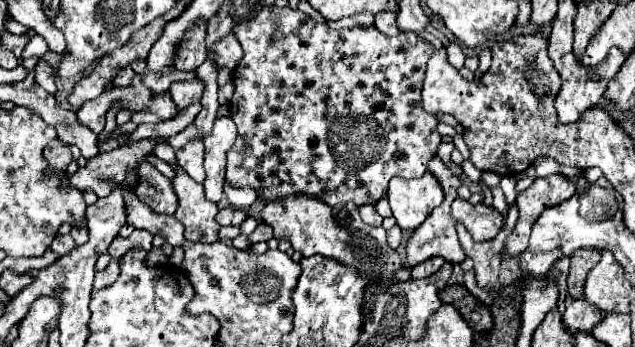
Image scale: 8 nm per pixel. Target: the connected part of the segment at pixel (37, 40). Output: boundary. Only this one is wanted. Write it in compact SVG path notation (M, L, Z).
M35 35L23 49L22 58L30 58L32 56L41 58L48 50L46 41L39 35Z

